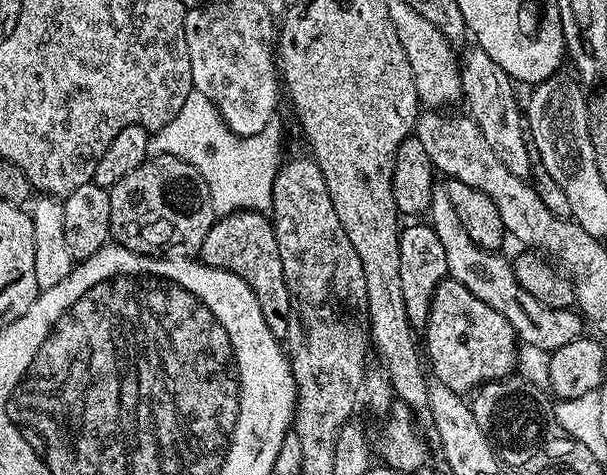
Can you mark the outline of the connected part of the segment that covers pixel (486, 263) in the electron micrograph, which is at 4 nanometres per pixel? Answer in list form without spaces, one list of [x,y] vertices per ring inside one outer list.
[[[444,188],[434,189],[431,196],[431,204],[427,211],[428,225],[433,227],[435,236],[439,236],[439,241],[447,251],[447,268],[449,277],[454,278],[471,296],[479,296],[483,304],[491,304],[499,316],[511,324],[511,328],[517,334],[522,343],[534,346],[537,350],[551,352],[555,348],[563,348],[563,344],[571,344],[571,340],[582,337],[583,318],[576,309],[570,308],[560,310],[559,308],[547,308],[531,296],[520,286],[519,280],[515,280],[510,259],[504,258],[504,253],[485,250],[463,228],[459,216],[455,216],[455,207],[451,205],[451,200],[447,196]]]

